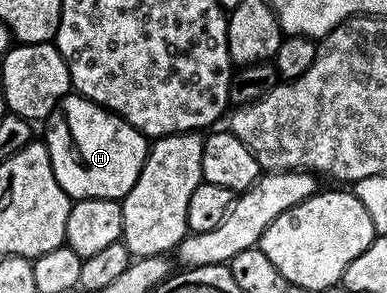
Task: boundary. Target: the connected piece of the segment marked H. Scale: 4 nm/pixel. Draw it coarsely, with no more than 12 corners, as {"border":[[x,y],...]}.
{"border":[[68,93],[47,116],[72,200],[122,200],[149,139]]}

